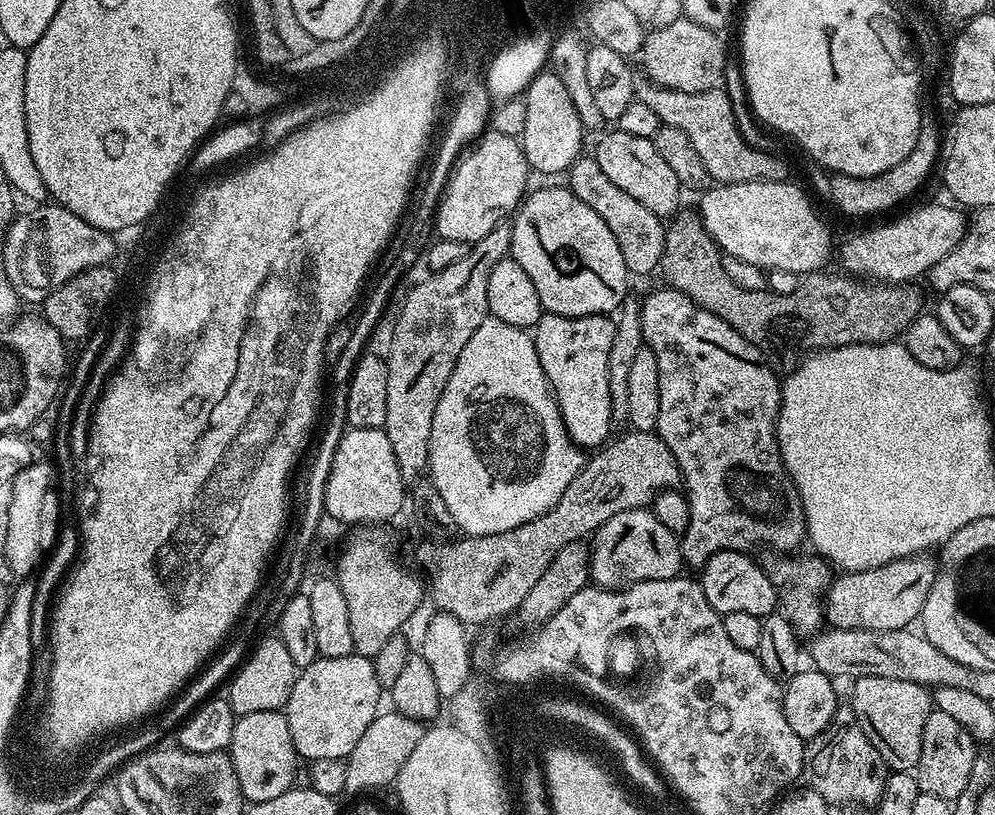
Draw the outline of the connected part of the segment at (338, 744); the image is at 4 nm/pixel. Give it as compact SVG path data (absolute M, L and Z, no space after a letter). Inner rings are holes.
M343 656L329 660L317 658L310 666L299 669L294 690L290 694L286 705L286 715L292 741L296 747L297 757L313 760L344 760L351 756L354 746L358 746L358 738L366 734L366 726L374 722L374 718L381 711L380 695L382 689L375 676L373 661L367 656Z

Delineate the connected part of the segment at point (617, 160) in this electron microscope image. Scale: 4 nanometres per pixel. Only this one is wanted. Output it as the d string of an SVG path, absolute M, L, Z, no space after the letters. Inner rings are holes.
M619 130L609 131L600 138L594 159L598 162L598 166L602 166L602 174L606 174L606 178L610 178L610 182L614 182L618 190L626 190L630 198L642 202L642 206L646 206L646 210L650 210L654 215L661 218L671 217L672 188L674 189L672 171L659 156L651 139L635 137Z

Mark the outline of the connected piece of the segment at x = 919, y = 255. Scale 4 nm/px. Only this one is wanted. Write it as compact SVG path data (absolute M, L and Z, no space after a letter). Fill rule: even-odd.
M924 204L898 217L893 224L884 224L872 233L860 232L850 237L844 244L843 271L856 278L868 277L890 284L912 282L915 276L923 277L931 272L934 265L942 262L942 258L958 246L966 231L965 213L948 204Z

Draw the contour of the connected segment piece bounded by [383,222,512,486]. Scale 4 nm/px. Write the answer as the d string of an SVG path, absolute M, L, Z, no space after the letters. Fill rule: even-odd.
M505 222L500 224L490 234L486 234L486 238L476 241L471 245L466 254L466 258L461 258L458 262L454 262L454 266L446 266L446 270L438 270L437 272L425 275L425 280L420 280L408 292L408 297L404 300L404 305L400 308L400 313L396 316L396 325L392 328L392 341L388 344L388 352L386 351L386 359L388 361L388 373L386 374L386 422L383 429L385 434L390 438L390 447L394 449L394 456L398 462L398 470L402 474L405 485L412 486L421 479L420 476L425 475L428 468L428 447L430 446L430 430L434 422L434 410L438 406L438 398L442 398L442 390L446 390L446 382L450 382L450 374L454 374L454 366L458 362L458 358L462 354L462 350L466 346L466 342L470 342L470 338L474 334L474 330L478 330L478 326L482 326L482 322L489 319L488 311L488 283L490 282L490 270L494 270L494 266L498 266L500 260L505 259L512 251L512 226L511 223Z

